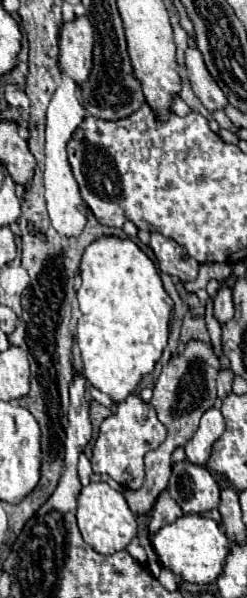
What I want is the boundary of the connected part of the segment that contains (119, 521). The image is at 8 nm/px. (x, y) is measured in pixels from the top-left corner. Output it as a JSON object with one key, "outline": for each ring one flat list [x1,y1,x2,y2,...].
{"outline":[[89,483,87,487,81,489,79,507,77,507,77,523,79,523,79,531,85,543,103,555,123,551,137,535,137,521,125,497,113,487,109,487,107,483]]}

